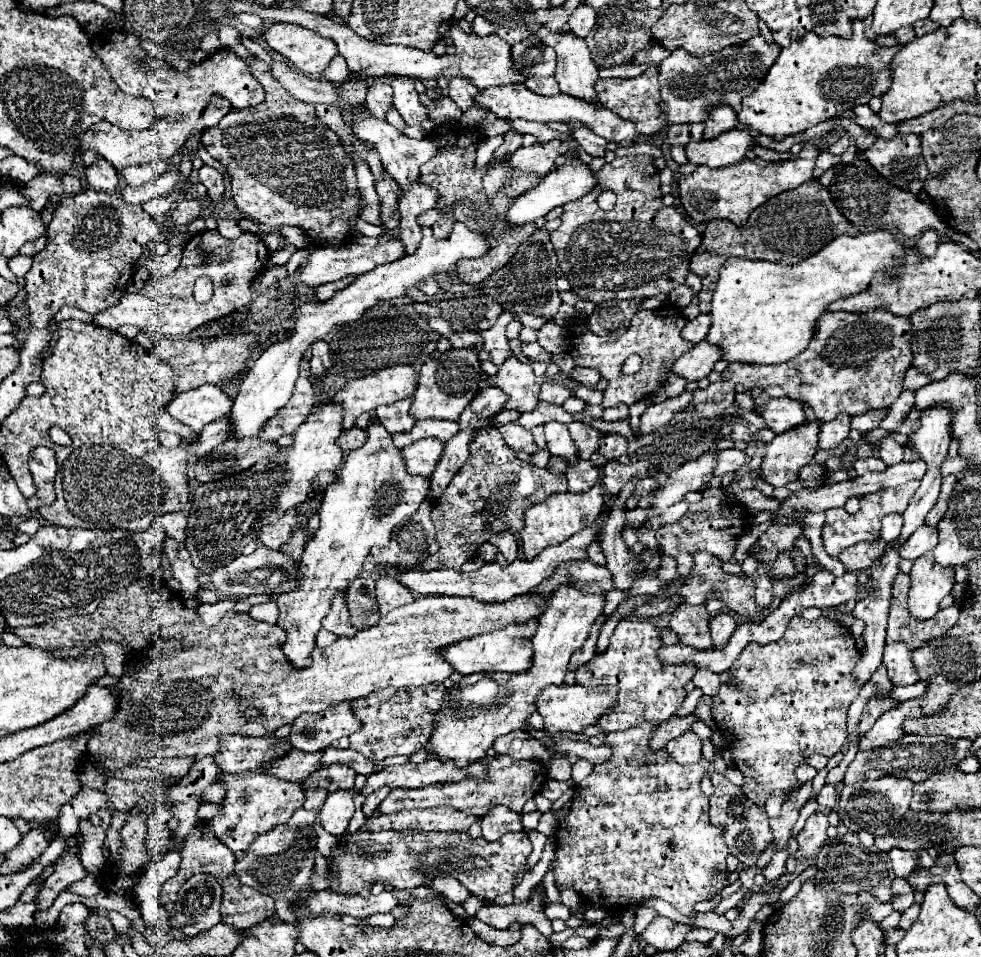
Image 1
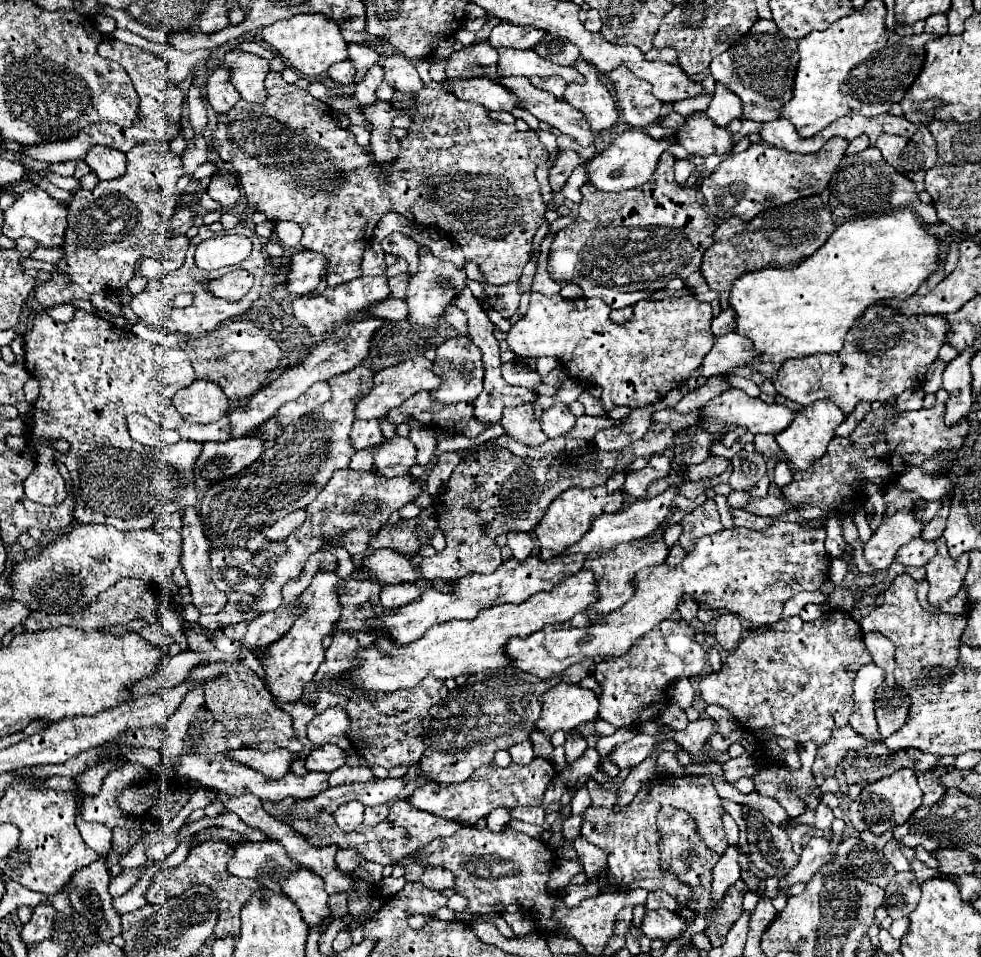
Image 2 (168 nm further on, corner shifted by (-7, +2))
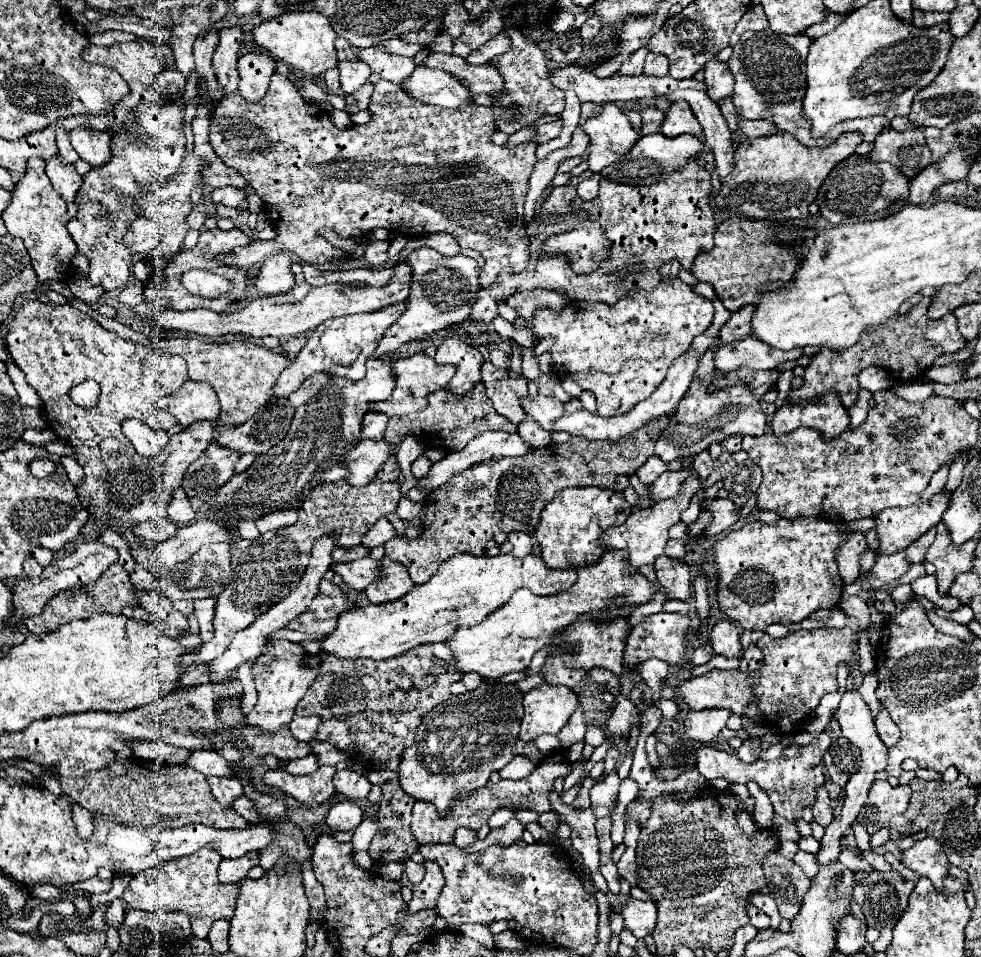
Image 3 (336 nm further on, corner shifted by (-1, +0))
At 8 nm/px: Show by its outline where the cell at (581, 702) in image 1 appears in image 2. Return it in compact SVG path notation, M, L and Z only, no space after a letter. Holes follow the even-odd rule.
M561 682L561 686L553 686L543 694L541 704L541 716L535 726L547 736L557 730L569 732L583 722L591 722L599 714L597 694L579 684Z

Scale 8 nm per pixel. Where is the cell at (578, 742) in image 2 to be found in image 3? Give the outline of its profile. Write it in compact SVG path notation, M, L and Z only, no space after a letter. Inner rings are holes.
M579 706L579 708L573 712L573 716L569 718L569 722L565 724L565 728L557 734L557 738L559 738L559 742L561 742L563 748L569 748L571 744L583 740L585 730L587 730L587 724L585 724L585 718L583 718L583 712L585 712L583 706Z

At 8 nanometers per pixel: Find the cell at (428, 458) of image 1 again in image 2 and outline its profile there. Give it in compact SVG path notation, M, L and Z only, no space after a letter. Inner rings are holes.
M395 436L375 452L375 468L381 476L405 476L417 464L417 448L409 438Z

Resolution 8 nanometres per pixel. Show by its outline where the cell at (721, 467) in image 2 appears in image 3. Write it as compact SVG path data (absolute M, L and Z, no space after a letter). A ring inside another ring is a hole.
M677 470L677 472L661 474L653 484L647 486L649 496L653 500L673 498L677 494L677 488L681 488L681 480L685 480L685 476L691 476L691 474L693 474L693 470Z

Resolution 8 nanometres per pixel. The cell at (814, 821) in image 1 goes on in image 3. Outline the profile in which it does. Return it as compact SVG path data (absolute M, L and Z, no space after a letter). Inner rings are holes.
M821 786L815 792L815 802L811 806L813 810L813 820L821 826L829 826L833 820L833 808L831 808L831 798L827 794L827 790Z

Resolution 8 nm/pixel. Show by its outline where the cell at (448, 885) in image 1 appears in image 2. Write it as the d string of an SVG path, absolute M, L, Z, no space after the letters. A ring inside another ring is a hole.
M431 868L423 872L421 884L431 888L431 890L443 890L443 888L455 888L455 878L443 868Z

